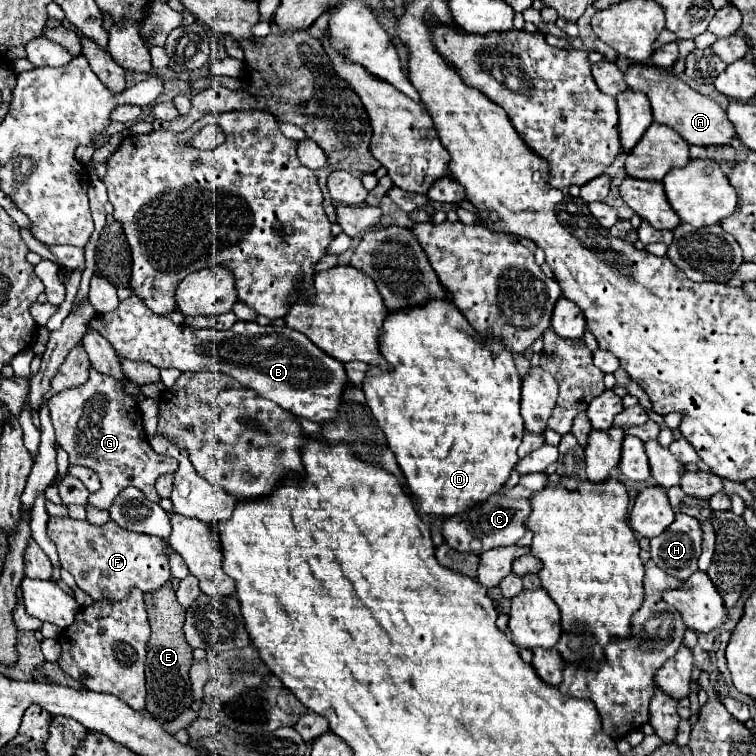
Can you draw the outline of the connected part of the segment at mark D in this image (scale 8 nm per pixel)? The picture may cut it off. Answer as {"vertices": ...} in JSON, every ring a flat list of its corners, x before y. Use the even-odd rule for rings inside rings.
{"vertices":[[444,297,424,303,424,307,412,307,412,311,388,313,380,331,378,349,392,365,392,371,370,367,362,391,406,475,410,491,418,501,418,511,450,517,474,505,476,497,488,499,500,491,518,463,516,449,524,435,520,415,522,379,510,351,504,351,500,339,478,335,452,299]]}

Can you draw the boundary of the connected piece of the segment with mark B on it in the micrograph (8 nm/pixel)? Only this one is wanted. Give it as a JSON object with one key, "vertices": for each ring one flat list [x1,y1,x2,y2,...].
{"vertices":[[134,293,126,301,120,301,114,311,92,317,88,327,100,331,100,335,104,335,114,347,116,355,124,359,146,361,158,369,220,371,288,409,296,417,316,423,336,419,336,407,340,407,344,383,350,383,340,361,328,357,328,353,294,329,272,325,262,327,256,321,236,321,228,331,174,325,168,317,152,313]]}

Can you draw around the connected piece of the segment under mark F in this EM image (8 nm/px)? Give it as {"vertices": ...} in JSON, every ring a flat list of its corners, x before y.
{"vertices":[[50,517,48,521,48,537,54,541,56,549,58,549,58,557,60,557,60,565,62,569,66,569,74,579,76,585,88,593,94,601,120,601,124,599,130,589,140,589,140,591,156,591,160,589,166,581,172,579,170,573,170,557,168,557,168,545,162,537,152,537,152,535,144,535,144,533,132,533,132,531,124,531,122,527,118,527,114,521,106,523,106,525,90,525,88,521,74,521,70,517]]}

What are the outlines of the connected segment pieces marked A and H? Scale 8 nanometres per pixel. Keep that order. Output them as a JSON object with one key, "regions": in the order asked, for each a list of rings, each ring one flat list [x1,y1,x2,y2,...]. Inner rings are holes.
{"regions":[[[634,63,624,73,624,79,630,89,646,93,646,97,652,103,654,121,672,127,676,133,680,133,690,145,704,145,704,147,730,147,732,139,736,137,736,129,730,123,726,111,710,97,700,95,690,85,686,85,682,79,678,79,672,73,666,73,662,69,656,69,652,65,640,65]],[[676,513,674,523,658,537,650,539,650,559,668,575,686,581,694,571,698,571,698,557,702,551,702,531,700,531,700,523,694,517,688,517,684,513]]]}

